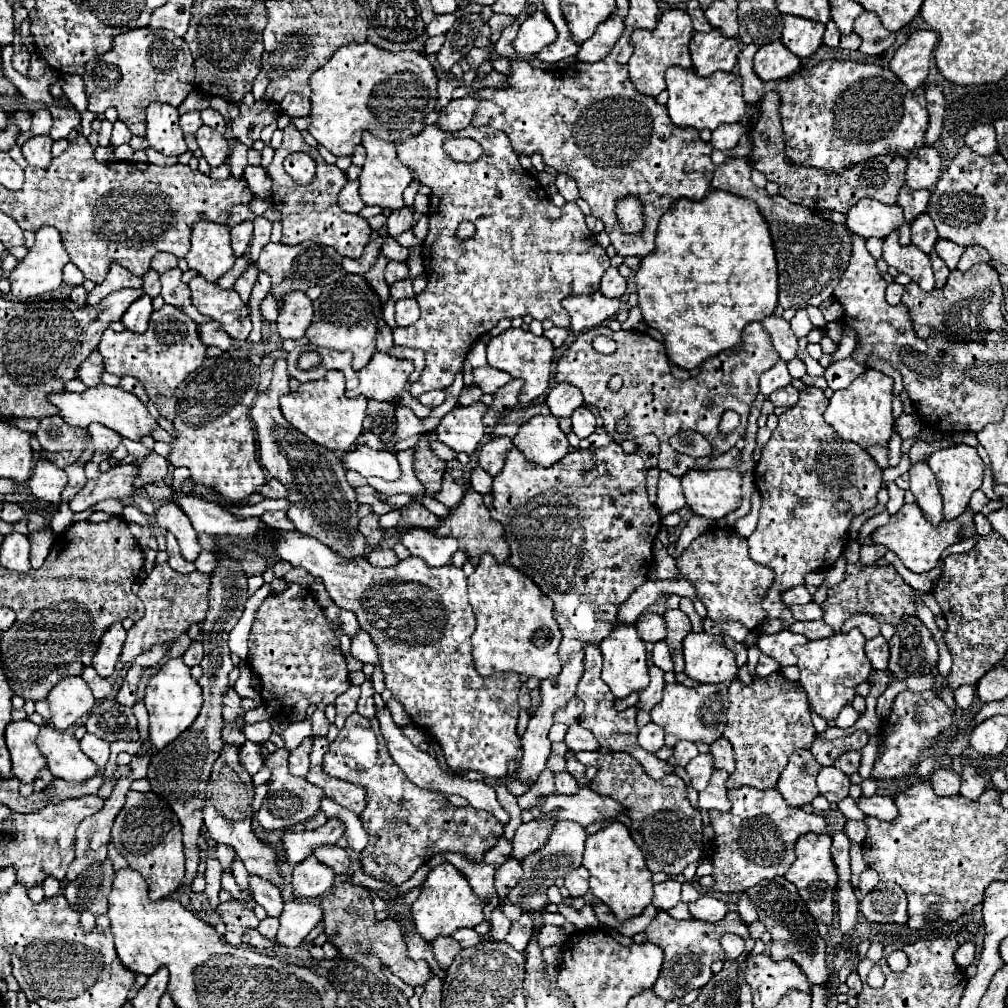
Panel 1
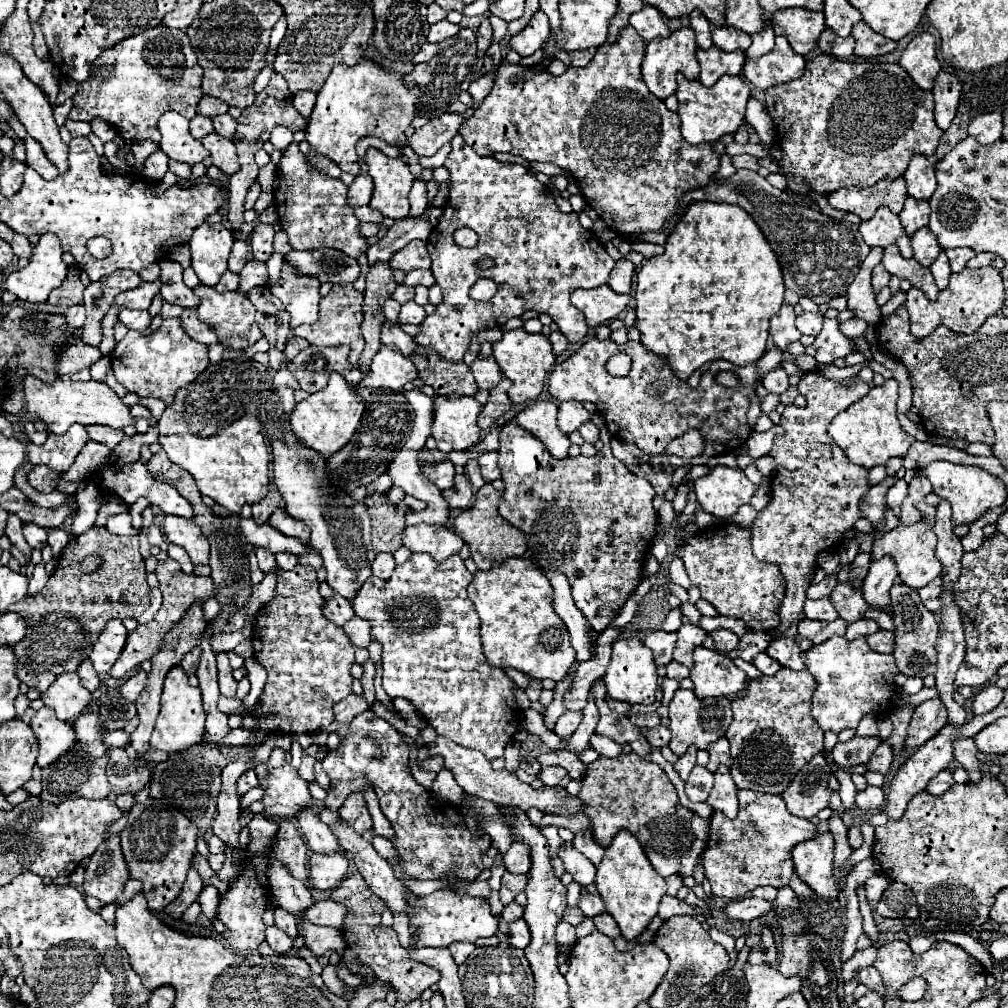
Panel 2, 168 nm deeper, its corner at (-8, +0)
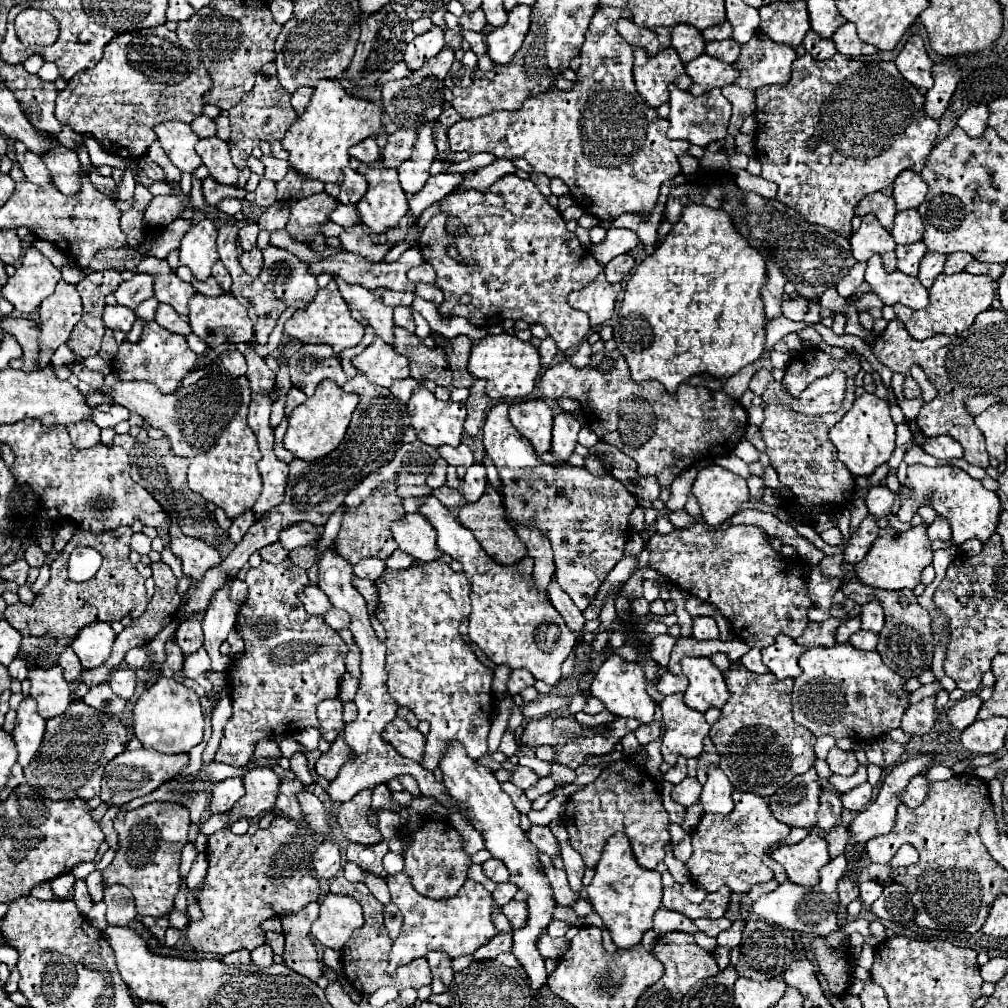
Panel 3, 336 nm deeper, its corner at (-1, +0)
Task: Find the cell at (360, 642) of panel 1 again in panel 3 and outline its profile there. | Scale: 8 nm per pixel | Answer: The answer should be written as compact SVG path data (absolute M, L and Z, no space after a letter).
M332 607L332 609L328 609L328 611L324 613L324 621L326 621L332 629L336 629L336 631L350 625L346 613L342 613L342 609L336 609L336 607Z

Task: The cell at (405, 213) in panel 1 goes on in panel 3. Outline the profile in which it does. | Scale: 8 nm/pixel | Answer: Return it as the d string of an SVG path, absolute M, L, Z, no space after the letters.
M424 121L418 127L418 139L414 143L414 151L410 155L410 159L406 159L400 167L398 167L398 175L400 175L400 185L408 195L418 193L424 183L430 177L430 165L432 161L438 157L436 153L436 145L434 145L434 121Z

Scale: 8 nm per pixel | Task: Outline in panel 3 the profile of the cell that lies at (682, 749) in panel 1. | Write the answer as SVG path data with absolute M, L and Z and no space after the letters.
M678 757L678 763L668 769L668 773L664 775L664 779L668 783L672 783L672 785L678 785L684 777L686 777L686 759L684 757Z

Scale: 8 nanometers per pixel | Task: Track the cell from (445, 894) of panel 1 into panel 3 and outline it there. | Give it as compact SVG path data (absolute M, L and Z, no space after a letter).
M396 873L386 879L392 903L402 911L404 925L390 949L390 969L396 969L398 965L406 965L414 959L424 957L428 951L442 951L450 959L472 955L480 945L486 945L492 937L498 935L492 911L498 909L498 905L492 899L492 893L488 893L480 883L466 879L460 893L452 899L434 901L428 897L422 897L410 883L410 877L406 873Z

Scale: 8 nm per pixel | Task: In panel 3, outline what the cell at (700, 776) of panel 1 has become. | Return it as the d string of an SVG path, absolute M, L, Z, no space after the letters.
M686 777L682 783L678 783L672 789L672 801L680 803L684 807L690 807L700 799L700 791L702 791L702 785L696 779Z

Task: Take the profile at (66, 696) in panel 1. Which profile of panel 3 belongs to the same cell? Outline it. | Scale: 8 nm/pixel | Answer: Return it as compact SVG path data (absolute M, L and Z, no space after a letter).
M54 665L50 669L40 669L40 667L30 669L28 679L32 683L30 695L36 699L38 713L44 719L60 715L72 703L70 685L62 677L62 669L58 669L58 665Z

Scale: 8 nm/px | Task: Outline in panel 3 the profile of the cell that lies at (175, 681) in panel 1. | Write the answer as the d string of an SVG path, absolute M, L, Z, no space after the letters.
M158 677L158 681L146 689L134 703L134 735L144 745L144 749L156 749L160 753L188 753L204 737L204 715L198 695L168 677Z

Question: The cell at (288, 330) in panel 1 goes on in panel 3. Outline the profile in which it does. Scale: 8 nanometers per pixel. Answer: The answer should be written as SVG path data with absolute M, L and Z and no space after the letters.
M268 245L262 249L264 267L260 271L260 281L276 293L288 307L306 307L314 293L318 291L316 277L308 271L308 263L298 259L294 253Z

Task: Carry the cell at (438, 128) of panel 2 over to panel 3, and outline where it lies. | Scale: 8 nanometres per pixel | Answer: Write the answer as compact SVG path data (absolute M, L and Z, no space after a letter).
M396 131L394 135L390 135L382 151L384 167L388 169L400 167L400 163L406 161L406 157L410 157L412 147L414 147L414 131Z

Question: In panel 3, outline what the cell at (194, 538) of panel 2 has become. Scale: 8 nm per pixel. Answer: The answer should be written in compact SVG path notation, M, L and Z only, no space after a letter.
M178 525L170 527L170 549L174 555L182 559L182 571L184 575L200 581L204 573L216 565L220 565L222 557L214 545L208 545L202 539L196 537L186 537L182 535Z

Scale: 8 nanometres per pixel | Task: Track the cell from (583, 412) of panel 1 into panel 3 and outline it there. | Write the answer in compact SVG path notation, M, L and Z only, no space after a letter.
M582 427L582 429L580 429L580 433L578 433L578 443L580 443L580 445L584 445L584 447L592 447L592 445L596 445L596 443L598 443L598 437L596 437L596 433L594 433L592 429Z

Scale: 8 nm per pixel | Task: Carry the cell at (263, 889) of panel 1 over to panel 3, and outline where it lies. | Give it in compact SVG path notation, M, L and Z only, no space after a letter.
M266 933L266 945L270 945L274 955L284 951L284 933Z

